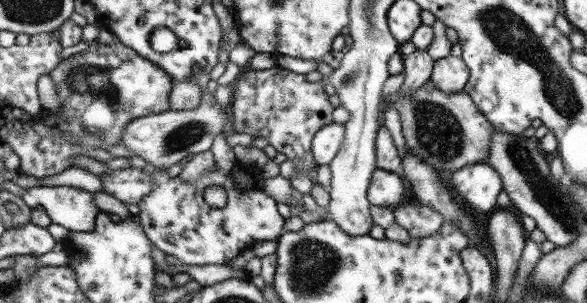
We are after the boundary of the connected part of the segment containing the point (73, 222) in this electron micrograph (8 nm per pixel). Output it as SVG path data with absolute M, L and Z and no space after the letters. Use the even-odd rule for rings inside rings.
M33 186L23 189L20 197L30 209L44 210L51 216L53 224L59 224L68 231L91 232L95 217L100 210L95 206L92 193L71 186Z

